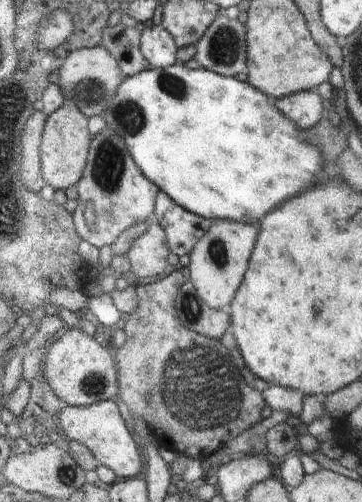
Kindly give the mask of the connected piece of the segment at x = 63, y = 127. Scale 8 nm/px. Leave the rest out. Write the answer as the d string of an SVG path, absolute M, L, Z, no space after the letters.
M68 102L49 115L45 123L41 137L41 174L44 181L56 190L66 190L81 181L84 165L87 165L86 155L91 146L90 141L93 141L86 116L76 103Z

